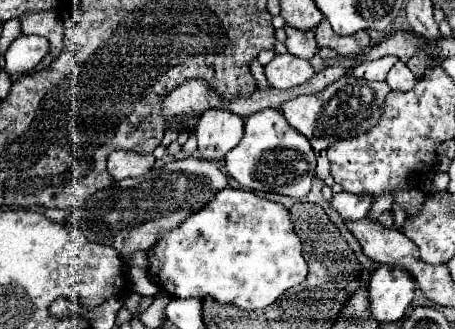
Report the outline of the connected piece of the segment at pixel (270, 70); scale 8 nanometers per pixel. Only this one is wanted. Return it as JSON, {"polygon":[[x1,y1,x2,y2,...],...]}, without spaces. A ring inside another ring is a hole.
{"polygon":[[276,54,276,58,264,66,264,74,270,86,286,90,308,82,314,76,314,70,308,60,292,58,290,54]]}

